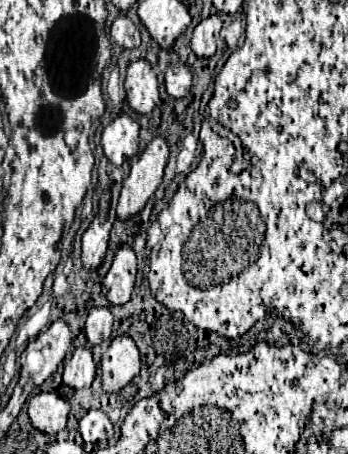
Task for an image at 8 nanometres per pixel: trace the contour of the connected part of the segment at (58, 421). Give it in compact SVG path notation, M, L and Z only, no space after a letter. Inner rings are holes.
M37 393L29 399L27 413L35 429L55 435L67 425L69 401L59 393Z

